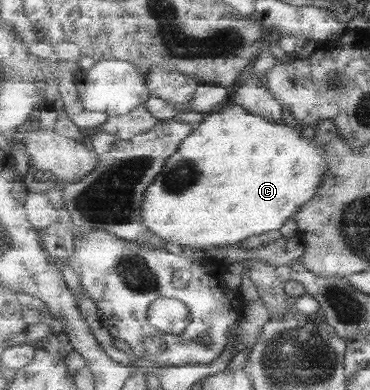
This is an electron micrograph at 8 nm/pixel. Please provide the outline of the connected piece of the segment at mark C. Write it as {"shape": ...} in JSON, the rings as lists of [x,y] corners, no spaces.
{"shape":[[[231,102],[225,104],[216,113],[207,114],[201,123],[197,127],[194,127],[188,138],[182,141],[178,152],[168,158],[165,170],[158,174],[152,186],[149,186],[146,191],[141,213],[145,225],[153,233],[156,233],[156,236],[162,237],[164,242],[198,248],[204,252],[211,252],[215,248],[220,248],[220,246],[236,246],[236,244],[240,246],[243,240],[249,239],[251,236],[280,230],[282,224],[286,224],[290,218],[298,214],[303,206],[310,203],[315,196],[318,196],[318,192],[321,186],[323,186],[325,178],[327,178],[327,172],[329,172],[329,160],[326,160],[324,150],[314,140],[312,131],[308,131],[304,126],[300,126],[300,129],[297,129],[288,126],[284,121],[273,121],[266,117],[249,113],[244,107]]]}

